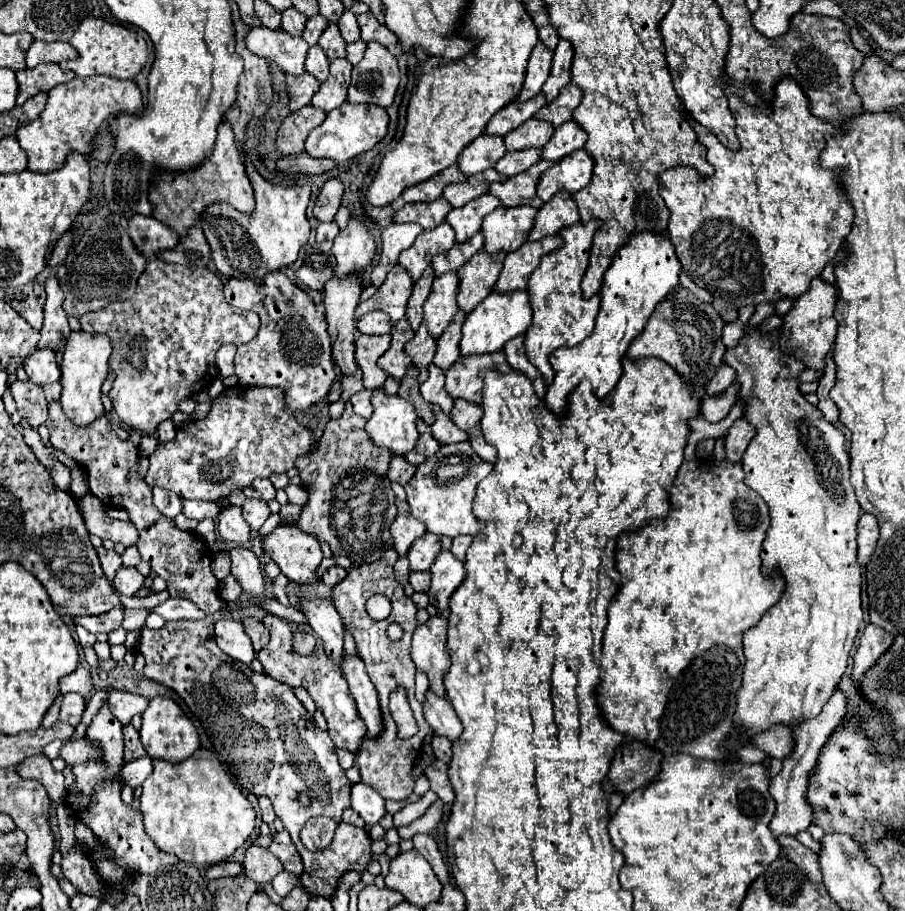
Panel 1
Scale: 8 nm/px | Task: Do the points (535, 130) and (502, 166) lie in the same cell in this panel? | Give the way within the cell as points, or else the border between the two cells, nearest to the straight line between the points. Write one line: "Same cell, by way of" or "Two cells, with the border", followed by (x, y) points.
Two cells, with the border (507, 152), (521, 151), (524, 149), (531, 148), (538, 148), (541, 150)

